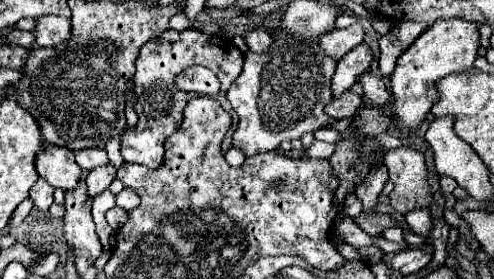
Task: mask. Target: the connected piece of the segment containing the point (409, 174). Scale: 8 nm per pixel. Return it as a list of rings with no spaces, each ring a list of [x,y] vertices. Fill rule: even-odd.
[[[413,147],[389,149],[385,165],[395,185],[391,191],[391,205],[397,213],[407,215],[413,209],[431,207],[431,185],[427,181],[427,165],[421,151]]]

